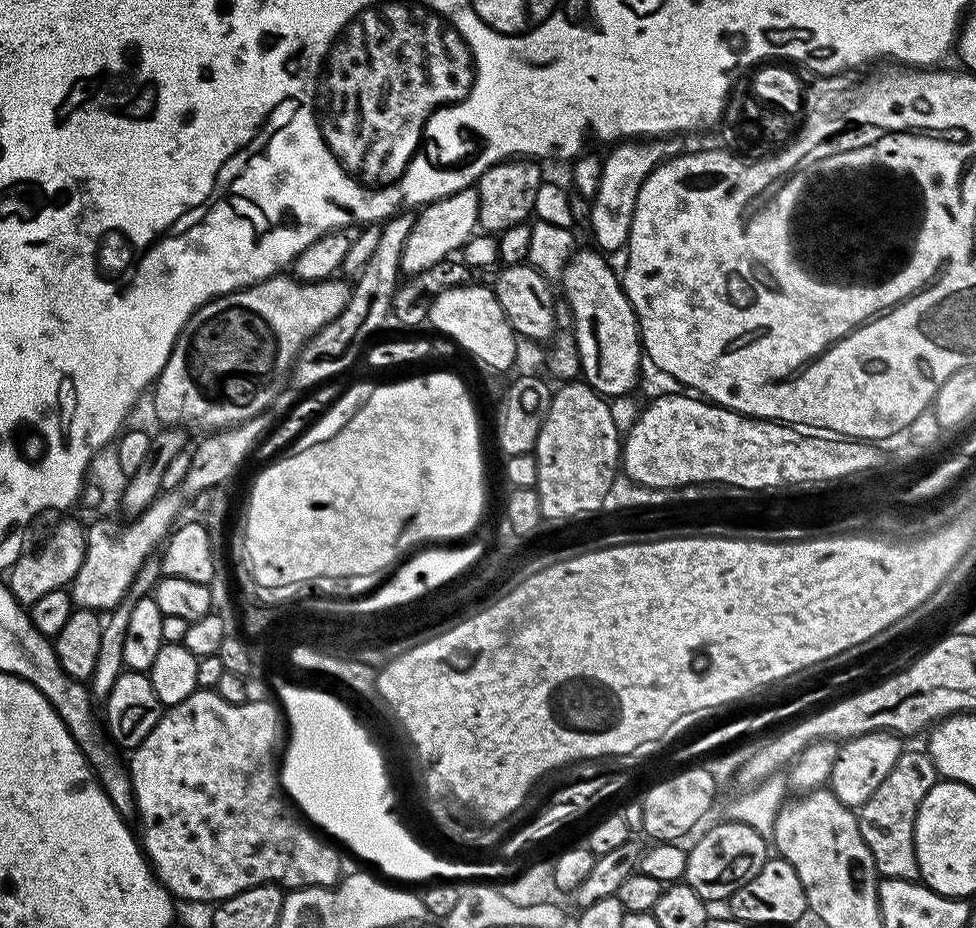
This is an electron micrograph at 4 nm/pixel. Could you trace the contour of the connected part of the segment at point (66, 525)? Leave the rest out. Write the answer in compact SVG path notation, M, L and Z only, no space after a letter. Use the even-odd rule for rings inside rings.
M60 520L52 528L52 533L41 542L40 548L25 551L12 567L7 569L6 583L18 603L30 606L38 602L38 598L46 598L46 594L67 589L72 580L82 570L82 562L86 558L88 534L85 525L76 520Z

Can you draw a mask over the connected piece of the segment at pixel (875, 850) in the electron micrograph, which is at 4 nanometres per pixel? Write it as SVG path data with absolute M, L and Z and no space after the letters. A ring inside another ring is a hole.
M901 751L894 770L886 774L886 782L878 786L872 797L858 810L860 833L876 863L876 871L889 880L919 881L920 870L914 830L916 815L926 794L938 783L938 773L927 751Z

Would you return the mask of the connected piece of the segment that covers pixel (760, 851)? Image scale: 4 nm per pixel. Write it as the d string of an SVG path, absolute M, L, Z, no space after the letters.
M725 823L716 824L709 832L702 833L700 841L687 849L688 861L683 883L690 885L694 894L698 894L705 902L727 902L734 890L750 882L750 878L754 878L754 874L758 874L770 859L769 841L764 840L758 831L746 824Z

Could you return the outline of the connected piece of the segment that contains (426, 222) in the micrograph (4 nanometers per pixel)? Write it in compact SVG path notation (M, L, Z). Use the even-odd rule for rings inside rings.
M470 187L436 200L433 204L425 204L423 208L419 209L415 213L412 229L406 238L406 246L402 250L401 273L413 274L422 270L430 270L430 266L459 253L464 244L471 240L477 231L480 223L479 205L475 187Z

